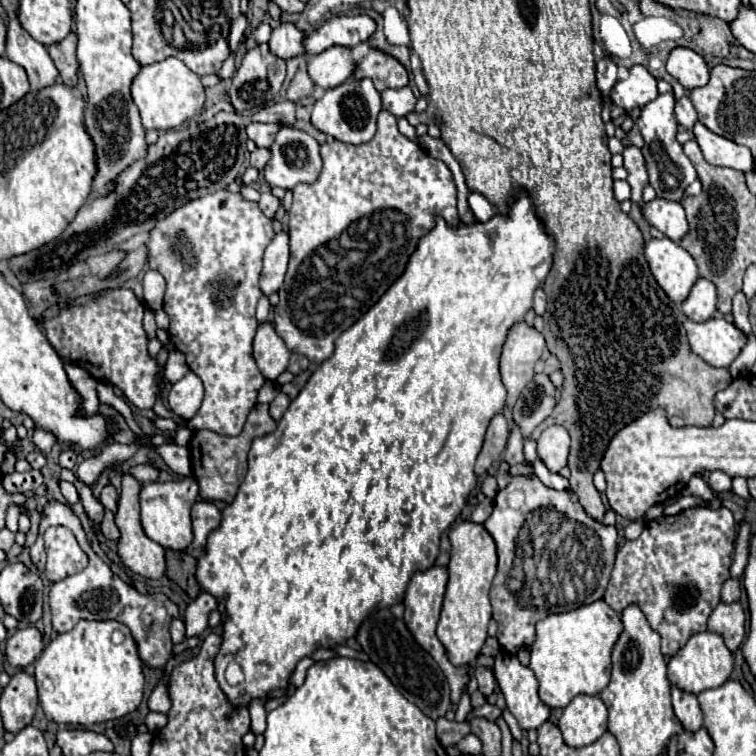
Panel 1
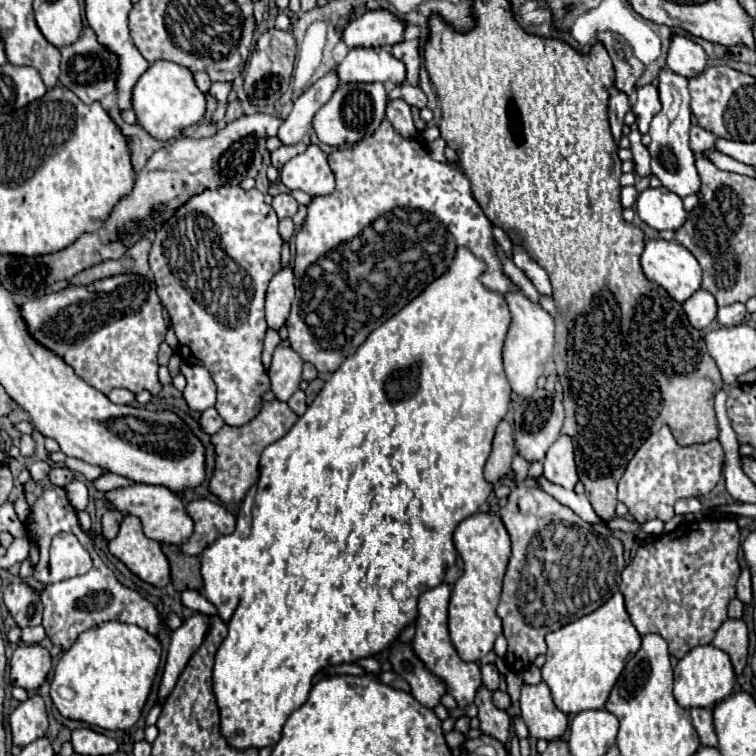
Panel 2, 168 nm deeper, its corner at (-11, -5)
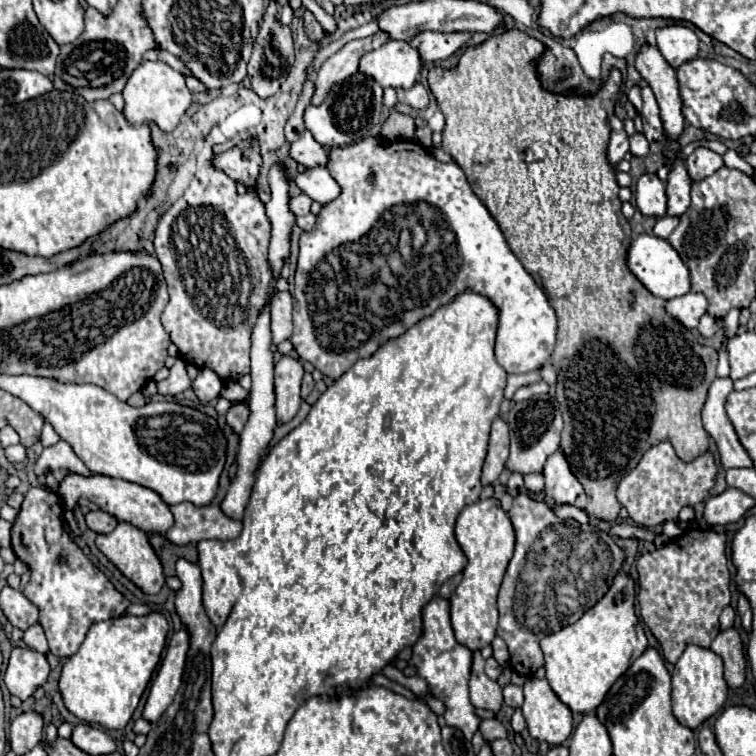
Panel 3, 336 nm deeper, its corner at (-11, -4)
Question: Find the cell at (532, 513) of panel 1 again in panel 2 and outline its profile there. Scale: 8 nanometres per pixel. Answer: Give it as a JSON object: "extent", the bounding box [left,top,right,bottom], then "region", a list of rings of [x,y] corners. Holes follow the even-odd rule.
{"extent":[497,483,625,671],"region":[[[523,483],[509,493],[507,505],[501,509],[499,515],[507,527],[507,533],[511,535],[513,555],[507,565],[497,615],[503,621],[503,635],[509,643],[507,661],[513,669],[523,671],[535,661],[537,655],[547,651],[545,645],[547,633],[599,609],[619,589],[621,573],[625,567],[623,545],[617,537],[599,535],[593,529],[593,525],[585,523],[579,515],[575,515],[569,507],[561,505],[555,497],[551,497],[543,489],[529,487]]]}

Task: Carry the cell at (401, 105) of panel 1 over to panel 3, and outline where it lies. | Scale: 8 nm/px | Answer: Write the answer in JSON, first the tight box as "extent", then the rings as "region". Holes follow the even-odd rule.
{"extent":[397,82,429,110],"region":[[[417,82],[415,86],[407,88],[407,90],[399,88],[399,90],[397,90],[397,98],[399,98],[399,102],[409,104],[411,108],[419,108],[419,110],[427,108],[427,104],[429,104],[429,94],[427,94],[425,86],[419,84],[419,82]]]}

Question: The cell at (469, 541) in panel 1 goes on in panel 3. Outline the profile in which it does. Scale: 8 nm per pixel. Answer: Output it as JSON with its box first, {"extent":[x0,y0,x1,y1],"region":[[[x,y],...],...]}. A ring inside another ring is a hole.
{"extent":[451,498,515,652],"region":[[[487,498],[465,506],[455,524],[455,538],[467,556],[463,580],[451,596],[451,624],[459,644],[471,652],[491,644],[497,630],[497,592],[515,548],[515,532],[499,500]]]}

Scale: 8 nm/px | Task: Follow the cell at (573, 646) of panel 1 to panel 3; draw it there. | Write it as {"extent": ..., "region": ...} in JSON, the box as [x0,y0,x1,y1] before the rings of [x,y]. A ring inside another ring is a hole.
{"extent":[541,572,647,712],"region":[[[619,572],[609,592],[575,624],[541,640],[545,676],[557,698],[573,712],[595,712],[613,682],[631,666],[633,652],[647,648],[645,630],[635,614],[635,588],[629,574]]]}

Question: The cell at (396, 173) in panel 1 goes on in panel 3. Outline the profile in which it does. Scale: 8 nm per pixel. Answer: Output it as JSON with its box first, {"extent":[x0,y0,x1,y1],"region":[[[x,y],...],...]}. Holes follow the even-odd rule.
{"extent":[291,136,557,380],"region":[[[369,136],[351,146],[333,146],[327,170],[341,186],[341,194],[321,208],[313,230],[303,232],[299,238],[291,334],[299,360],[311,362],[319,372],[335,380],[359,358],[371,356],[387,338],[403,334],[407,326],[433,314],[465,288],[485,294],[499,310],[495,358],[507,374],[527,374],[551,358],[557,334],[555,310],[509,250],[497,222],[473,194],[465,172],[455,162],[439,162],[409,140],[387,142],[379,136]],[[403,230],[409,230],[411,236],[405,236]],[[391,246],[413,252],[413,262],[407,264],[405,272],[391,272]]]}

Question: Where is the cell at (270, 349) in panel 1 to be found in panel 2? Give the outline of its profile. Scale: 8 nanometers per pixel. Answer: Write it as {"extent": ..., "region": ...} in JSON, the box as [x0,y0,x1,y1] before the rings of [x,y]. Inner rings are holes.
{"extent":[269,343,303,401],"region":[[[281,343],[273,353],[269,371],[271,391],[279,401],[289,401],[289,397],[299,389],[301,369],[303,359],[287,343]]]}

